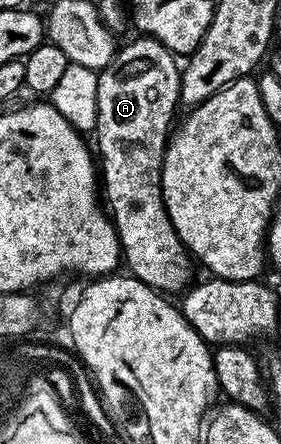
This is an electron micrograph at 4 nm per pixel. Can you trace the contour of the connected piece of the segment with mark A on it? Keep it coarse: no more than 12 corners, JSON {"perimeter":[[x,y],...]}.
{"perimeter":[[122,44],[97,76],[101,183],[128,272],[177,285],[161,175],[176,56]]}

